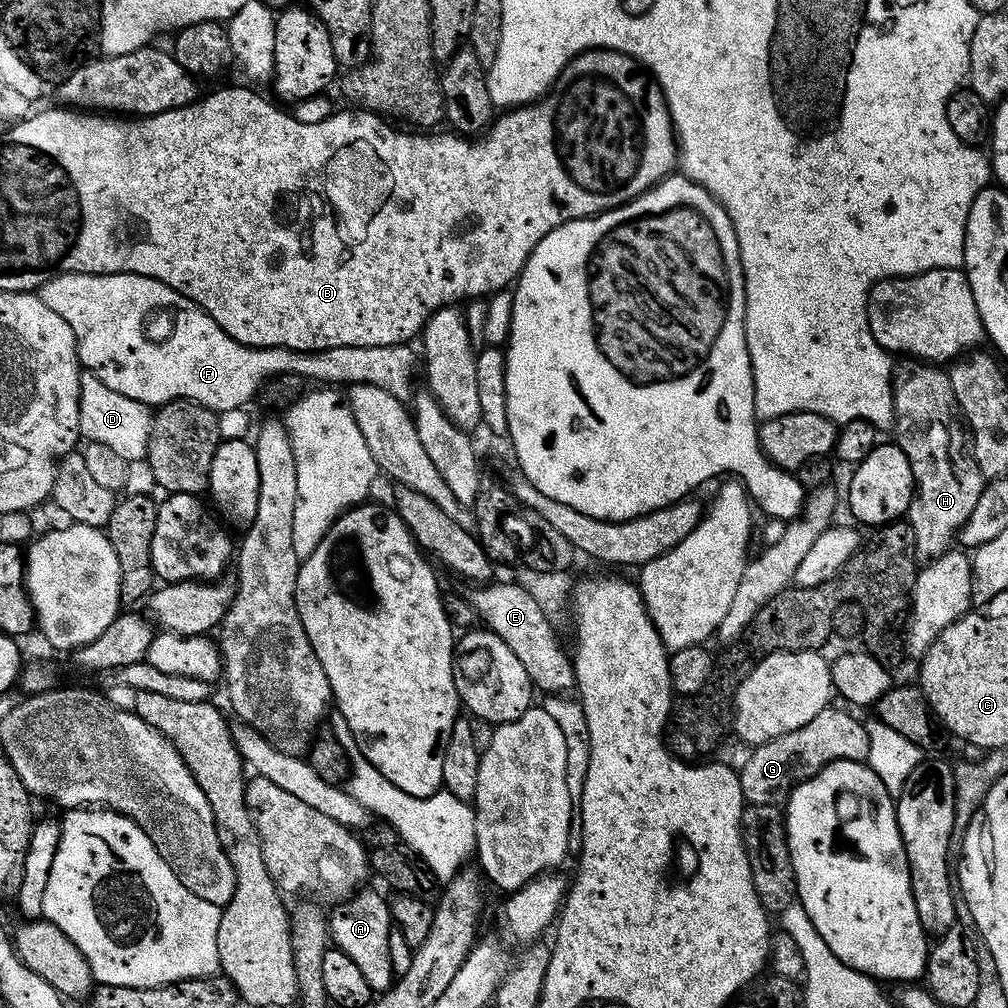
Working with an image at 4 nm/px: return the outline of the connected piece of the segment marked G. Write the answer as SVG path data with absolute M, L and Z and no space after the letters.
M829 706L810 718L806 726L778 734L765 744L755 745L748 756L748 761L738 771L738 783L748 804L779 804L787 801L796 785L818 774L830 762L835 760L867 761L868 738L863 723L855 720L848 712L837 706Z

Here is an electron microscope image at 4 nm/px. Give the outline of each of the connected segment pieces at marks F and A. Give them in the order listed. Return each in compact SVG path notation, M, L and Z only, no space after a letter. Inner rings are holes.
M61 272L60 275L52 277L52 279L47 280L40 289L38 289L38 294L42 298L42 302L46 302L46 306L50 306L50 310L54 310L54 314L59 314L61 318L66 318L66 323L70 326L70 330L74 330L74 338L76 339L76 353L78 354L78 358L80 359L80 367L84 372L93 372L96 377L102 382L102 386L110 386L110 390L118 390L118 394L126 394L126 398L134 398L138 402L142 402L143 404L149 406L161 406L163 404L168 404L172 400L192 400L194 403L198 403L203 407L208 407L212 409L215 413L219 414L225 412L226 410L232 410L234 408L242 408L245 407L249 402L248 399L255 397L257 393L259 393L261 384L266 380L271 380L273 376L277 376L278 374L298 374L299 376L303 376L305 381L312 382L312 380L320 380L316 382L323 382L328 386L341 386L340 384L344 384L343 386L351 386L353 384L369 384L370 386L378 386L382 390L386 390L386 394L394 394L394 398L398 398L399 400L408 402L413 399L414 396L414 387L412 388L412 384L408 381L408 375L412 372L412 367L417 367L418 364L418 356L411 352L411 347L408 344L391 344L390 346L362 346L359 348L358 346L338 346L337 348L327 348L326 350L318 350L317 352L303 352L302 350L290 350L289 348L251 348L250 346L246 346L242 342L238 342L234 338L230 338L230 334L226 334L226 330L222 330L222 326L218 326L218 322L214 322L214 318L210 318L210 314L206 314L200 309L199 306L194 303L190 298L186 298L182 294L178 294L174 290L170 290L170 286L166 286L162 282L158 282L154 278L146 278L145 276L139 276L138 274L130 274L129 272L115 272L114 274L106 274L105 276L95 276L94 274L90 274L89 272ZM157 310L171 310L174 313L174 322L173 322L173 330L172 333L165 341L154 342L150 337L147 336L145 329L142 327L142 322L148 320L150 315Z
M360 890L351 898L345 899L339 905L340 909L330 916L330 940L337 948L341 948L346 958L352 959L358 965L358 970L370 982L373 993L387 992L394 983L392 976L392 936L394 940L394 925L392 910L387 899L383 900L376 892Z

